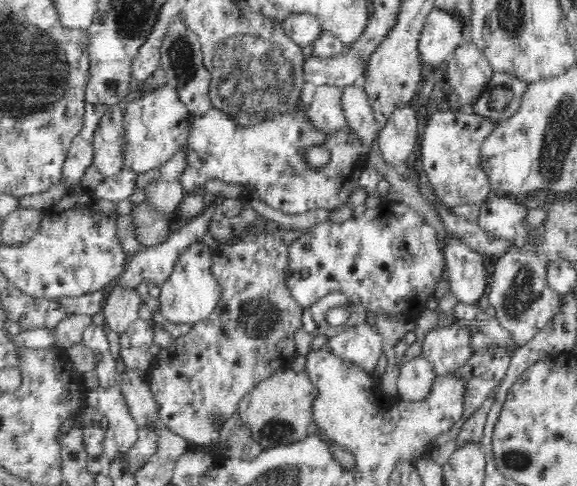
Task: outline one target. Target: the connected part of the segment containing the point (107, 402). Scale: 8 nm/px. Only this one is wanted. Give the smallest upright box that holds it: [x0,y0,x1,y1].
[84,384,139,462]

